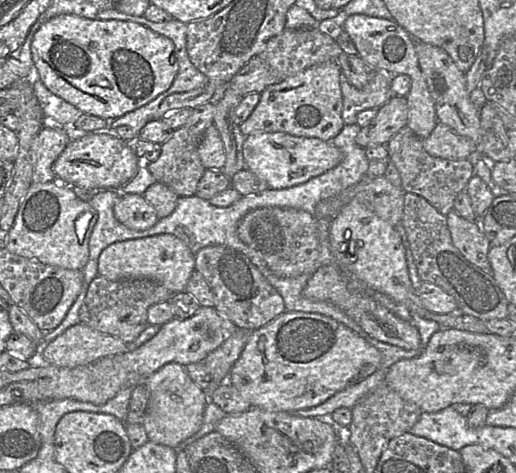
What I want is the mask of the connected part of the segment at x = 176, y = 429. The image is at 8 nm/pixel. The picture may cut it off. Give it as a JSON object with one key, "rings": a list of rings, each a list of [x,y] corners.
{"rings":[[[168,363],[144,382],[149,389],[149,401],[142,422],[148,439],[154,443],[179,449],[202,426],[204,410],[209,402],[206,391],[199,388],[188,375],[186,366]]]}

